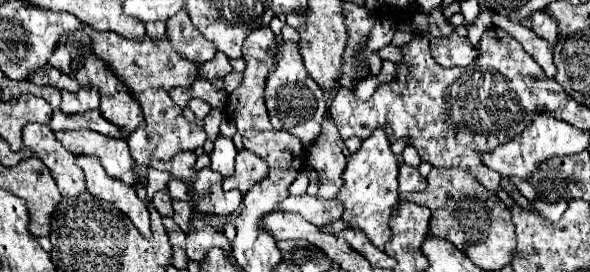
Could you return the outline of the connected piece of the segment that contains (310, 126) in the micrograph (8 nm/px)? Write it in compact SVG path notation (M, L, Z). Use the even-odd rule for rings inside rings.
M284 42L274 48L274 58L278 62L276 70L268 76L266 82L266 106L270 112L270 122L276 130L286 130L298 136L308 148L312 140L320 134L322 116L326 112L326 98L322 96L320 86L310 78L304 60L300 58L300 48L294 42Z

